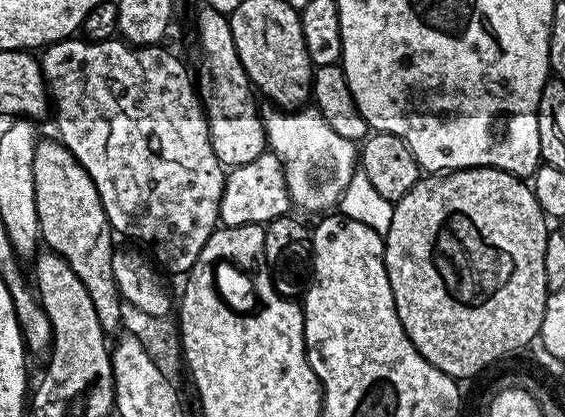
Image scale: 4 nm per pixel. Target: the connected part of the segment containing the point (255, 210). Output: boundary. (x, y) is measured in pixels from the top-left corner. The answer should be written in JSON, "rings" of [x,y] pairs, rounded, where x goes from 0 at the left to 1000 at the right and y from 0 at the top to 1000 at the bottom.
{"rings":[[[467,362],[448,391],[414,398],[400,417],[388,499],[388,528],[395,540],[465,540],[510,518],[517,501],[501,384],[488,367]]]}

